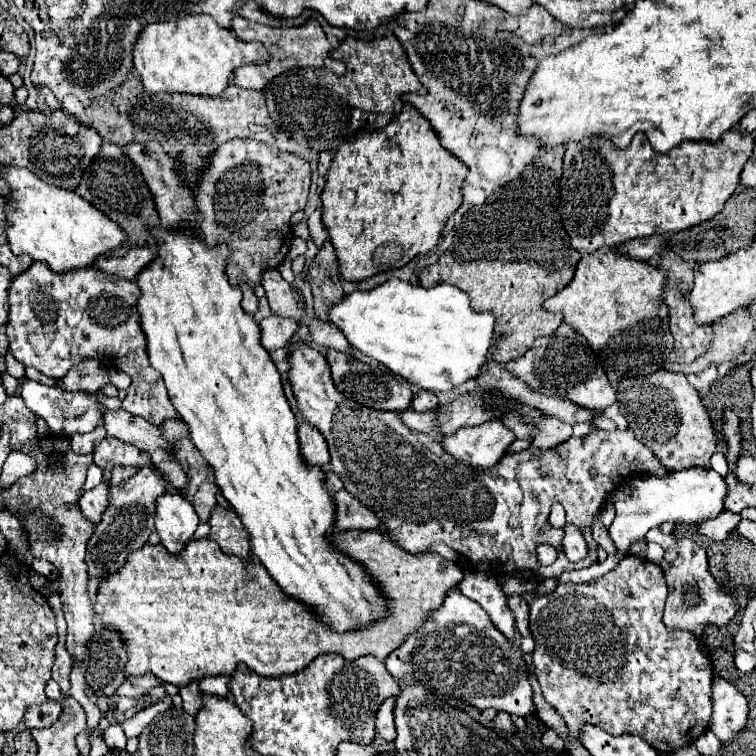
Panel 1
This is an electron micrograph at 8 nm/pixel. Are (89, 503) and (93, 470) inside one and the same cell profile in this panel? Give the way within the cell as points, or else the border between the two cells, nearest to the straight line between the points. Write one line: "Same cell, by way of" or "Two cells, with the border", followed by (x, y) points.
Two cells, with the border (85, 492), (92, 490), (92, 488), (96, 488), (96, 486), (98, 486), (98, 484), (100, 484), (100, 482), (103, 481)

